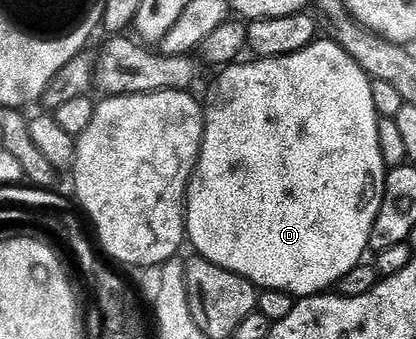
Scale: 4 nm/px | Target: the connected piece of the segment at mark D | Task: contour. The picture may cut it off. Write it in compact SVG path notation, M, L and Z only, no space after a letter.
M327 37L317 38L307 47L277 59L251 60L253 63L237 61L221 70L216 84L208 91L208 100L203 100L204 136L200 146L200 156L196 170L188 182L186 196L186 239L196 246L195 254L208 259L227 271L233 271L255 283L257 288L270 291L285 291L293 297L318 295L335 288L336 282L350 269L361 266L364 251L369 250L370 233L380 212L380 202L384 196L386 168L382 161L382 149L378 149L378 125L380 116L371 96L372 79L337 44Z

